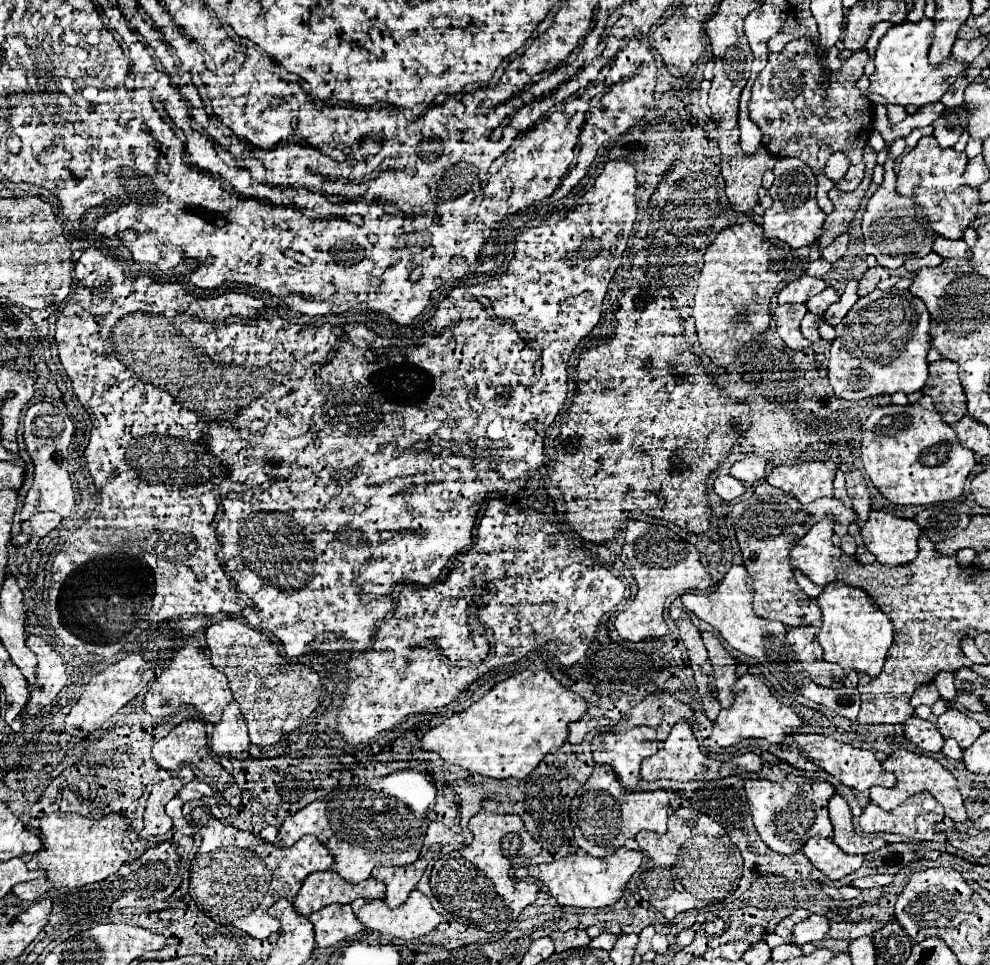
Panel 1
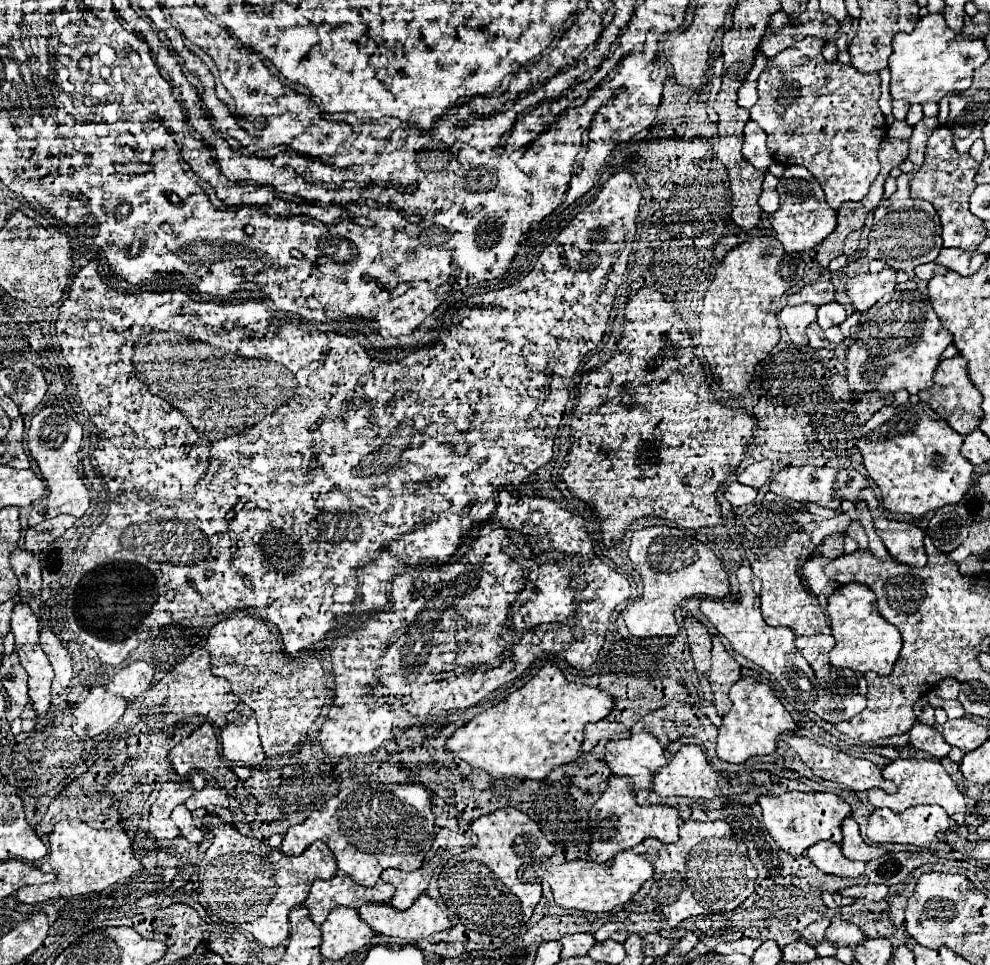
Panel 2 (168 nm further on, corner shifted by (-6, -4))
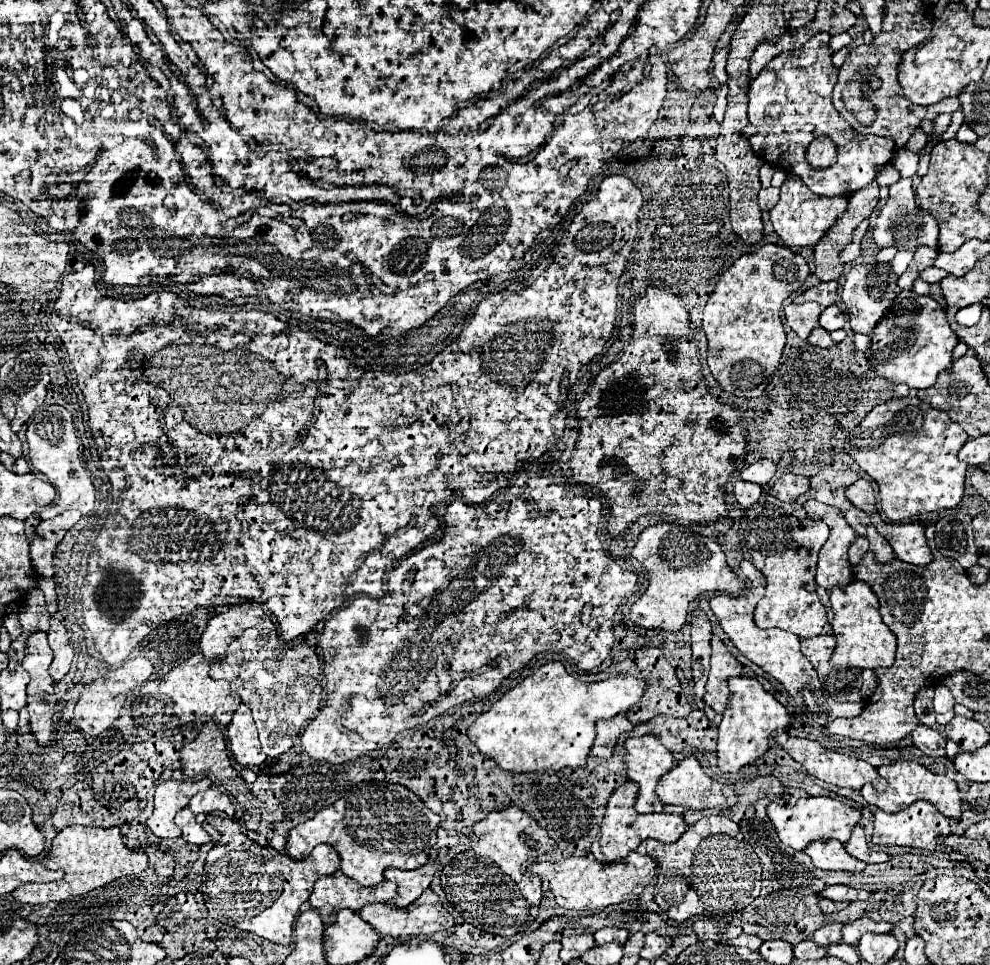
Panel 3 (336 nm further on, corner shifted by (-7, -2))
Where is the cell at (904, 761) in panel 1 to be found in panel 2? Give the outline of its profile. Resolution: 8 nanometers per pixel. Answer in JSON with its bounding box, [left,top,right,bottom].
[867,760,965,824]

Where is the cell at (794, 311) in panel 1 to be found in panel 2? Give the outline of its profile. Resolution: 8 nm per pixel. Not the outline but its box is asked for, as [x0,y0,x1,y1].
[779,304,817,346]

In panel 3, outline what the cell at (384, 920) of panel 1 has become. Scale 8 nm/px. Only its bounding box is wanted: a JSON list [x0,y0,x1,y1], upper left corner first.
[360,890,454,936]

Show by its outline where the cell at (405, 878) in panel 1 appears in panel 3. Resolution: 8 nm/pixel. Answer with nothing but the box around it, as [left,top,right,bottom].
[384,862,436,908]

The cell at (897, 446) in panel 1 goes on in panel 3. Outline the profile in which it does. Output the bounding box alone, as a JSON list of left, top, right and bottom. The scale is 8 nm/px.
[854,398,968,522]

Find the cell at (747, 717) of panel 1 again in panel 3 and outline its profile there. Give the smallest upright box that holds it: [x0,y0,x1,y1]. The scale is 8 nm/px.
[718,676,790,772]

